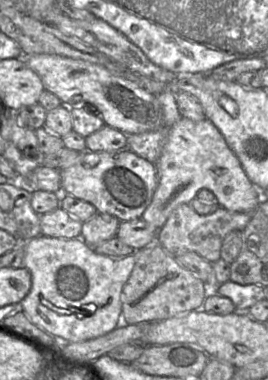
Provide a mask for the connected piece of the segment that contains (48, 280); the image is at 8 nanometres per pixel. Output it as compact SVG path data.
M39 235L25 242L24 267L31 273L31 289L21 301L30 321L59 342L82 342L113 331L122 321L121 292L135 265L135 252L123 258L98 254L81 238Z

